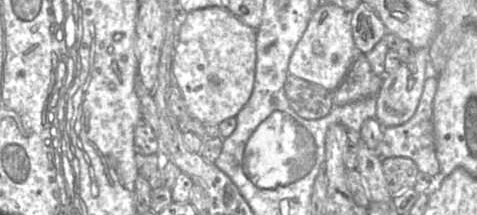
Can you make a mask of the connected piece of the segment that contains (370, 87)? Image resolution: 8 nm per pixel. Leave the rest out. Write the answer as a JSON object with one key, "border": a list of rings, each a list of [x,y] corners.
{"border":[[[357,53],[344,79],[333,91],[334,106],[343,106],[369,96],[377,96],[383,78],[377,76],[366,58],[366,54]]]}

